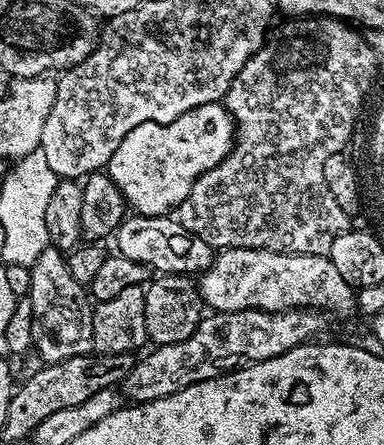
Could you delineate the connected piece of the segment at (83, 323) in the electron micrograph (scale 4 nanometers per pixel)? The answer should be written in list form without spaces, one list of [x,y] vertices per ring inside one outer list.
[[[48,245],[29,267],[31,275],[28,298],[33,314],[33,347],[41,354],[40,362],[62,363],[71,357],[93,351],[93,309],[91,296],[75,277],[71,277],[68,258],[56,247]]]

